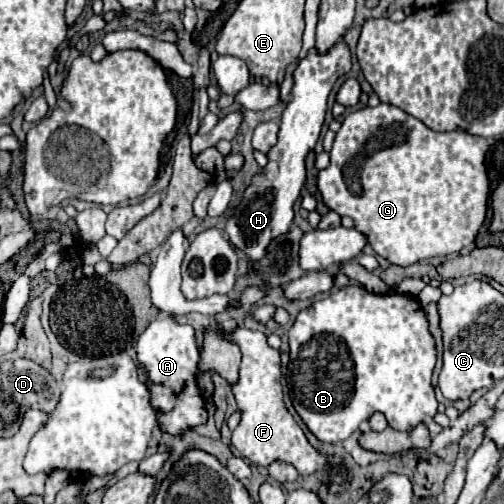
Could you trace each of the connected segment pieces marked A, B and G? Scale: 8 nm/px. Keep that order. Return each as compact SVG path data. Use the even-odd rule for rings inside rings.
M171 316L153 320L139 336L137 364L147 372L147 386L151 392L151 406L157 412L157 426L171 436L183 436L187 430L207 422L207 410L201 388L197 386L197 366L201 360L195 330L189 324L179 324Z
M345 286L345 288L333 292L331 296L323 298L323 300L315 300L309 308L299 312L297 320L293 322L293 326L289 330L289 348L291 348L291 360L289 360L289 378L287 380L289 380L289 392L291 392L293 406L299 414L299 418L309 428L309 432L321 442L327 442L327 444L343 442L345 438L349 438L359 428L359 424L363 420L369 420L375 412L383 412L389 426L395 428L395 430L411 430L411 428L415 428L415 424L423 422L427 416L437 414L437 398L435 398L435 392L433 392L433 386L431 386L431 374L433 374L433 368L435 368L435 354L437 354L435 352L435 340L429 334L425 312L421 310L419 302L413 296L397 294L397 292L371 294L361 286Z
M379 104L345 116L329 152L329 168L319 172L317 186L323 202L339 216L349 216L365 234L371 248L397 266L411 266L425 258L449 256L475 242L487 214L489 178L485 154L489 140L467 132L435 132L405 110Z

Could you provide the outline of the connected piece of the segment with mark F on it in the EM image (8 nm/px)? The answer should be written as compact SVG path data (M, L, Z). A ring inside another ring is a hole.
M245 326L235 328L233 332L221 332L231 342L235 342L243 354L239 380L231 386L233 396L237 400L237 408L241 410L241 422L231 434L231 444L245 456L253 466L267 468L271 462L281 460L297 468L301 476L309 476L323 468L323 454L319 454L305 438L303 430L295 424L293 416L287 412L283 404L281 392L281 359L280 351L267 344L267 336L263 332L247 330Z

